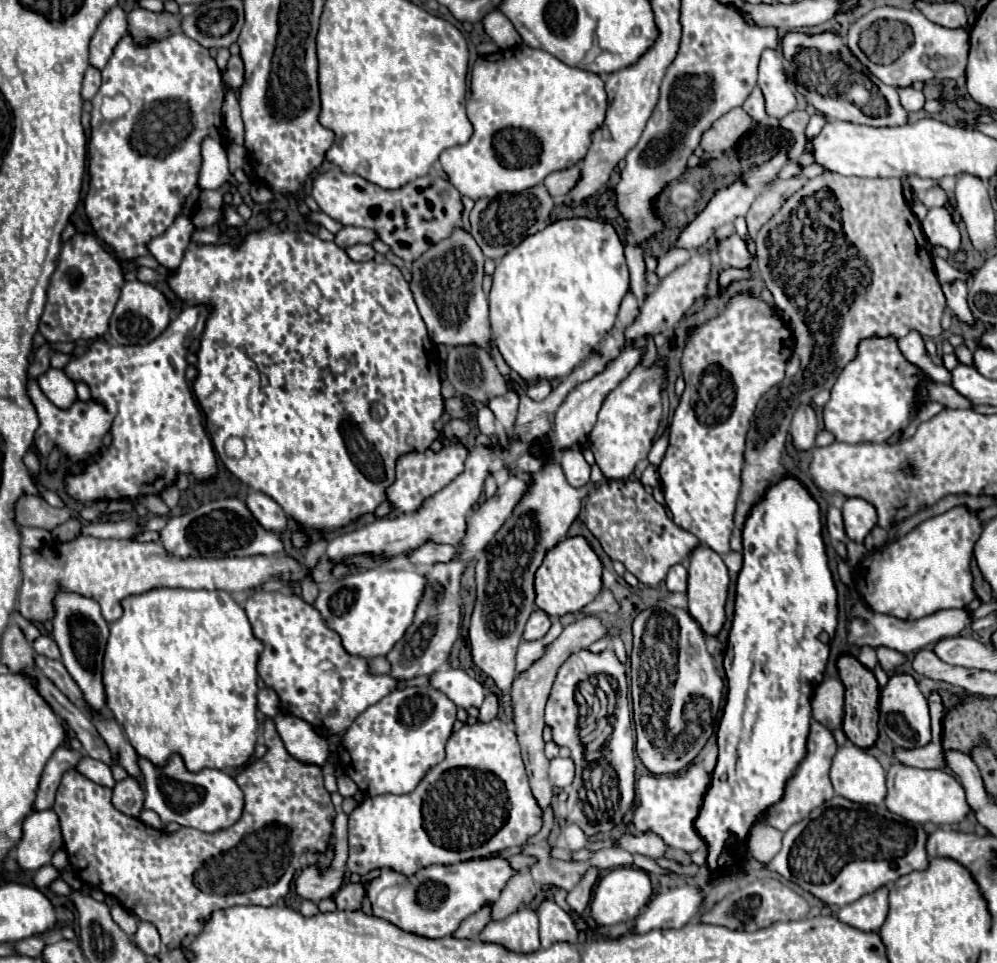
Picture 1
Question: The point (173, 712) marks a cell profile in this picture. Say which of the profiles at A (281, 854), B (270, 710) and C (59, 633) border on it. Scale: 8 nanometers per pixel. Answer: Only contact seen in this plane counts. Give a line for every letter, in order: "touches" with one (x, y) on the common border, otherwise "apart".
A: touches (244, 765)
B: touches (257, 703)
C: touches (102, 667)

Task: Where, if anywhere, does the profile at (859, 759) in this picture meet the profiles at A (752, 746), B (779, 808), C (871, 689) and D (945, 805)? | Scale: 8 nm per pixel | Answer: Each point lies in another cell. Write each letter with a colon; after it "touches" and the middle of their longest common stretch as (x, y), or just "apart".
A: apart
B: touches (829, 771)
C: touches (856, 745)
D: touches (886, 787)

